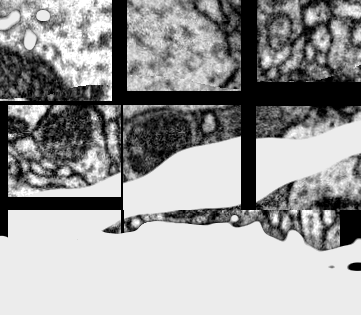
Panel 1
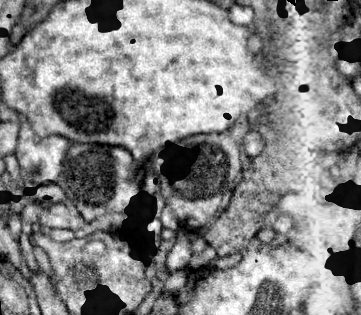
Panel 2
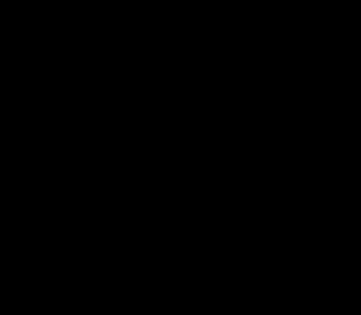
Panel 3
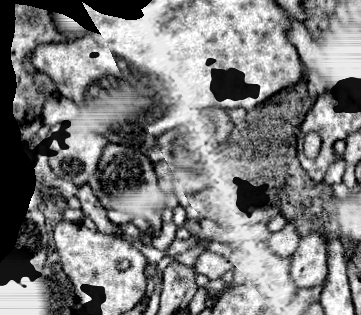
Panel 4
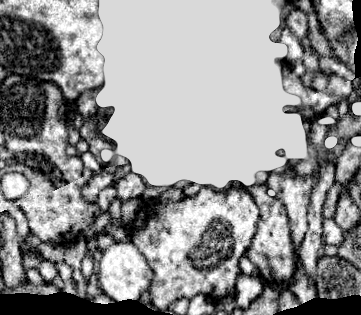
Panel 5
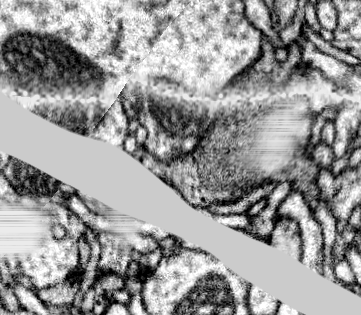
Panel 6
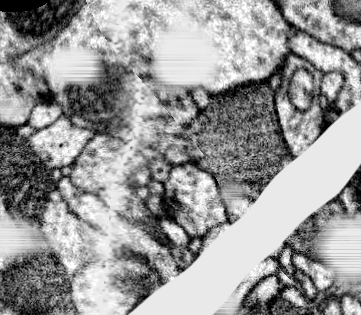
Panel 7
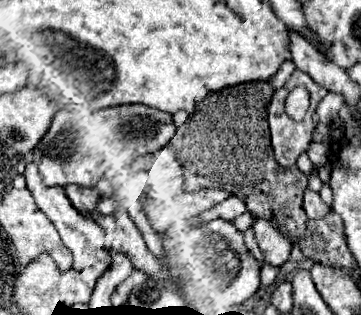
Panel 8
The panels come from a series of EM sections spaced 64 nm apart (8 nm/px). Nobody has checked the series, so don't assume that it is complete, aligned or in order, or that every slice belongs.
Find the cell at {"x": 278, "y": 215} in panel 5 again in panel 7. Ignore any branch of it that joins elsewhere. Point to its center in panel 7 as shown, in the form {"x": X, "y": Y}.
{"x": 322, "y": 275}

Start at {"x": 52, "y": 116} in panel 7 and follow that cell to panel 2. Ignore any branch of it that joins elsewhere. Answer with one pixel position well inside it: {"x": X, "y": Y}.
{"x": 1, "y": 141}

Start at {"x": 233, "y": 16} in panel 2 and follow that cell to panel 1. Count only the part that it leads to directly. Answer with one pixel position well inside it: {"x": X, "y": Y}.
{"x": 207, "y": 5}

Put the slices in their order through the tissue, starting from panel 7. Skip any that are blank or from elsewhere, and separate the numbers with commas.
7, 8, 4, 6, 1, 5, 2

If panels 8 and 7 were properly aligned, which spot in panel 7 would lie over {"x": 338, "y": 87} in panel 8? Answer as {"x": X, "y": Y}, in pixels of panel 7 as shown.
{"x": 337, "y": 67}

